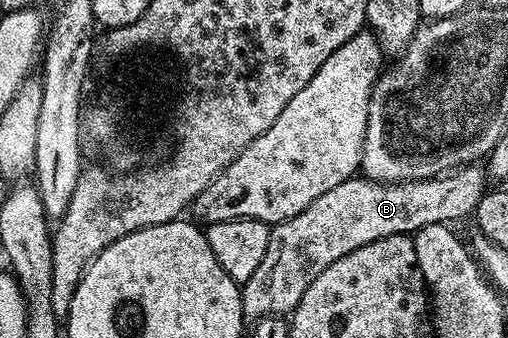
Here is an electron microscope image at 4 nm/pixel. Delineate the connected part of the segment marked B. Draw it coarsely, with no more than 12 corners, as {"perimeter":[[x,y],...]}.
{"perimeter":[[470,164],[418,182],[354,176],[270,229],[249,320],[292,315],[347,252],[468,219]]}

